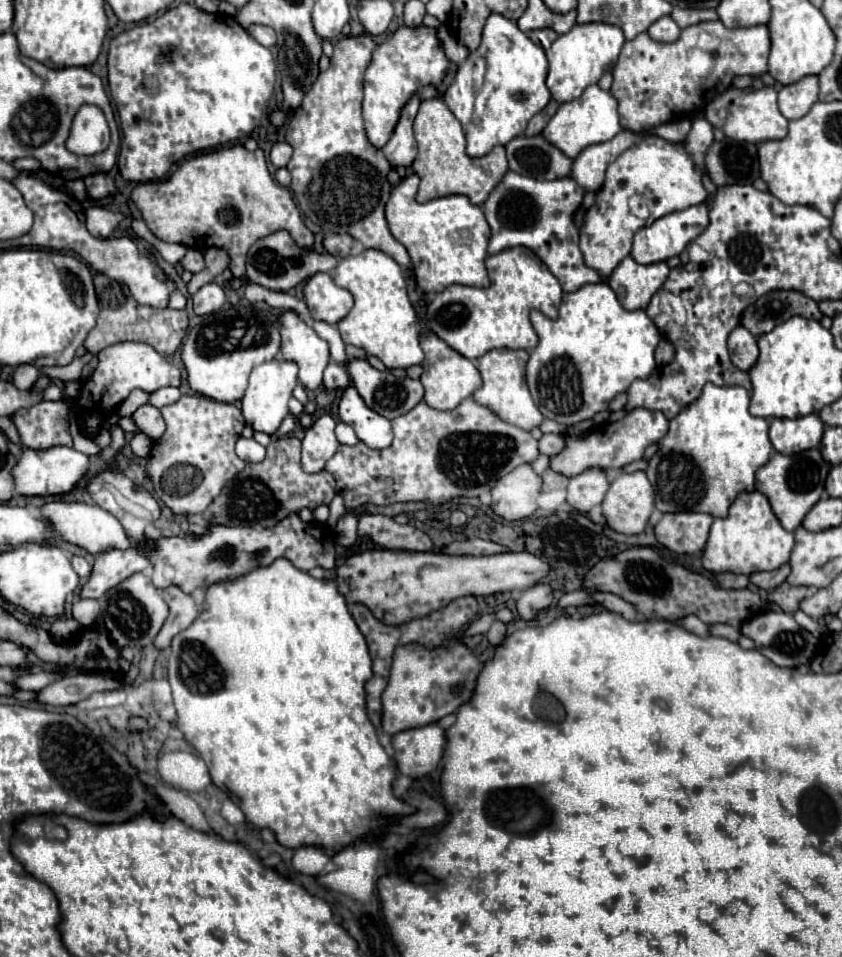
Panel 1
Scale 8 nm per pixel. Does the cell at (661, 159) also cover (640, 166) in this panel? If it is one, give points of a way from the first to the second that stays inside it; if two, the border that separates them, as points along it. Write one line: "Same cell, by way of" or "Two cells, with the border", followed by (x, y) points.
Same cell, by way of (650, 171)

